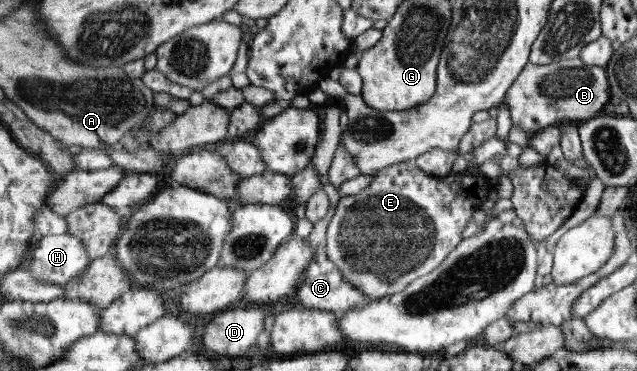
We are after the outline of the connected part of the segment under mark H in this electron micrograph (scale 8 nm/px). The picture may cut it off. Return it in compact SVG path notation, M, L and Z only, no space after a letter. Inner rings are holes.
M65 233L42 236L32 248L26 268L44 283L63 286L72 278L83 275L90 262L84 243Z

